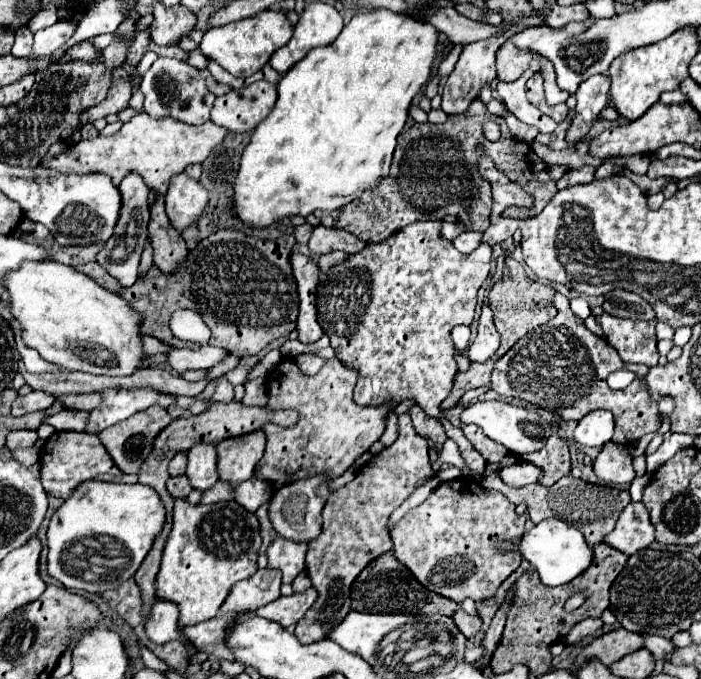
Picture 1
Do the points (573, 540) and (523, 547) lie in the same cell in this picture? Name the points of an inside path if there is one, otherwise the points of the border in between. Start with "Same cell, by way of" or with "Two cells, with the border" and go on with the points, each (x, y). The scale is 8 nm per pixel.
Same cell, by way of (548, 546)

